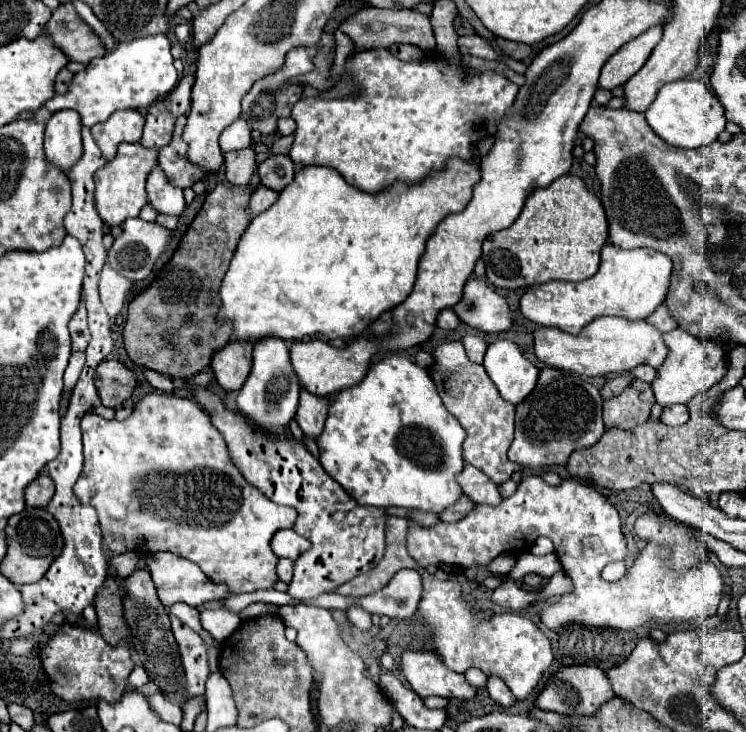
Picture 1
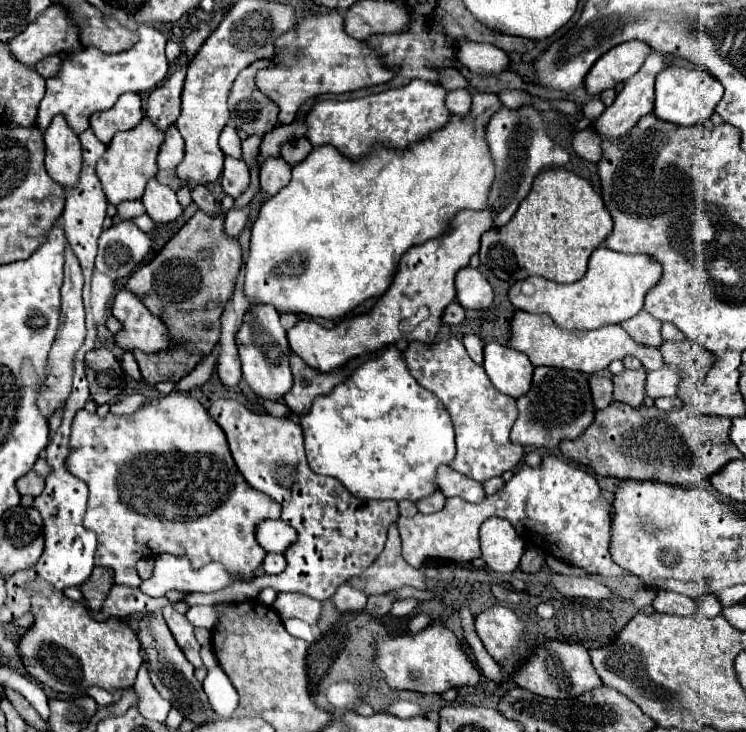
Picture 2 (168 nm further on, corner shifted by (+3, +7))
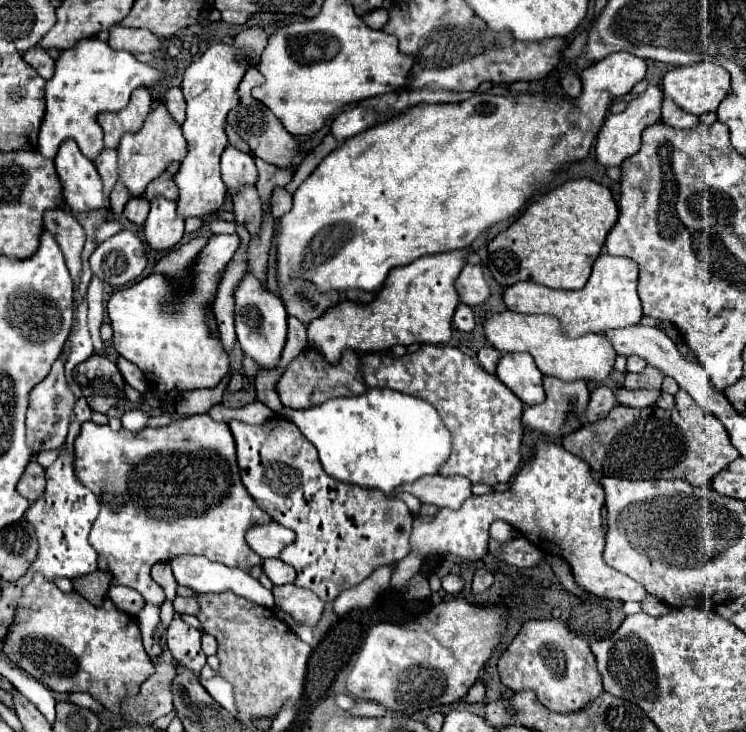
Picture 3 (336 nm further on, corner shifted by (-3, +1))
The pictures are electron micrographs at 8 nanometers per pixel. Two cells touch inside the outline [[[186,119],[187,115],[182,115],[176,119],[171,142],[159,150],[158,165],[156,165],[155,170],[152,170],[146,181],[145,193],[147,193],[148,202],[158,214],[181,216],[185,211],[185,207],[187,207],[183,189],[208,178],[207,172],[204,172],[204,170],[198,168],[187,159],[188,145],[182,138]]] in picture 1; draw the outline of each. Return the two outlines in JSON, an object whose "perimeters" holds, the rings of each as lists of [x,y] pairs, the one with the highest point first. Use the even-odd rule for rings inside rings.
{"perimeters":[[[[182,115],[176,119],[173,128],[171,142],[159,150],[158,165],[166,174],[168,181],[177,188],[189,188],[198,181],[208,178],[198,166],[195,166],[187,159],[188,145],[182,138],[187,115]]],[[[159,165],[149,174],[145,188],[148,202],[158,214],[181,216],[185,211],[183,189],[173,186]]]]}

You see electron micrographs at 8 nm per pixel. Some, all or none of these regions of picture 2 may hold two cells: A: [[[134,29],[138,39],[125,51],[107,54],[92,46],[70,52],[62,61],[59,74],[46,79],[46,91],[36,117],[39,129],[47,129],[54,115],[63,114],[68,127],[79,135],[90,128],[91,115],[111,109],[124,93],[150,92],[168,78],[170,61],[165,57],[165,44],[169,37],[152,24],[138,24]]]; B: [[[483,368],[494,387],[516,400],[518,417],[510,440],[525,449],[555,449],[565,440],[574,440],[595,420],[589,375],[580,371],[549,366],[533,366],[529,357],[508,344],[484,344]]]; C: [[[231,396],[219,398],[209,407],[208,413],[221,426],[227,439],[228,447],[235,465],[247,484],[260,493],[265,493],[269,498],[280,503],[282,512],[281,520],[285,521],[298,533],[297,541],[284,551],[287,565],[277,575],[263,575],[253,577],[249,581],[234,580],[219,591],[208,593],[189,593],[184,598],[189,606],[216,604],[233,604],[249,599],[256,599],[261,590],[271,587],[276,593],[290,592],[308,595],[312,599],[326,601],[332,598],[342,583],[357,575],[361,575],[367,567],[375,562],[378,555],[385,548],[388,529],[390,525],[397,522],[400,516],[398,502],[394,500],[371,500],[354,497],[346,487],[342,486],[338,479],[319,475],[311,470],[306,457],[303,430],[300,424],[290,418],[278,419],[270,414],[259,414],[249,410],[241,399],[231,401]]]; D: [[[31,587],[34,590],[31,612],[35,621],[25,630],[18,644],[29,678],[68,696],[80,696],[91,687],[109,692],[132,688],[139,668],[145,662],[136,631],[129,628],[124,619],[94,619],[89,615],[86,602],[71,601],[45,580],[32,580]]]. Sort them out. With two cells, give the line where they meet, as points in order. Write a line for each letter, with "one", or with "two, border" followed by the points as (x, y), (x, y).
A: one
B: two, border (534, 366), (528, 390), (516, 400)
C: one
D: one

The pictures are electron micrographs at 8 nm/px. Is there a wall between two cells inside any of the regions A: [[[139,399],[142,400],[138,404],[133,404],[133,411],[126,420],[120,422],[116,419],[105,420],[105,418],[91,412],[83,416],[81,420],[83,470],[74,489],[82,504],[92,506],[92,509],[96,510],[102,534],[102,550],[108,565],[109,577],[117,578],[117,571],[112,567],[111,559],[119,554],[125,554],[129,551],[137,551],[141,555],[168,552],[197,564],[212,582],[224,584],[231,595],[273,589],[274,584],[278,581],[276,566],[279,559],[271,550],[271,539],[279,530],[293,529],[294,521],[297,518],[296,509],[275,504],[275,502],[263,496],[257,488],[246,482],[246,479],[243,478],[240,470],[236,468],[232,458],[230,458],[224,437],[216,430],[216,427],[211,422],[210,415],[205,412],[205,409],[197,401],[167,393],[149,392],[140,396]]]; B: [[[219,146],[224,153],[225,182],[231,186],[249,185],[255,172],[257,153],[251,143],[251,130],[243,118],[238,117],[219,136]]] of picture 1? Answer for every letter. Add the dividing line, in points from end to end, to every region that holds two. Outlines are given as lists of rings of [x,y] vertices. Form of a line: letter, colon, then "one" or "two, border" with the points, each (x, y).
A: one
B: two, border (251, 146), (237, 149), (224, 153)

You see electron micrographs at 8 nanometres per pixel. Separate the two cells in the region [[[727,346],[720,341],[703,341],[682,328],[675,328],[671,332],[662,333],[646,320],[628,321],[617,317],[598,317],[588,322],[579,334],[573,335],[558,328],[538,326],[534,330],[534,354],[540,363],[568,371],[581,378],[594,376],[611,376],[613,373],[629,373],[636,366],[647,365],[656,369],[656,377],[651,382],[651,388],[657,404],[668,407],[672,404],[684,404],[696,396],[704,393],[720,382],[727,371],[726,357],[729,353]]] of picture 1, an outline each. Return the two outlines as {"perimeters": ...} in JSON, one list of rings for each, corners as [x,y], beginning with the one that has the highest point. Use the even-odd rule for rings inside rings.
{"perimeters":[[[[598,317],[576,335],[558,328],[538,326],[534,330],[534,354],[540,363],[581,378],[609,377],[613,373],[629,373],[640,365],[658,369],[668,356],[668,348],[664,345],[663,333],[645,319],[628,321],[617,317]]],[[[677,327],[671,332],[663,333],[663,339],[668,348],[668,356],[662,366],[656,369],[656,377],[651,382],[656,402],[660,406],[687,405],[694,396],[716,385],[725,375],[726,357],[730,350],[720,341],[703,341]]]]}

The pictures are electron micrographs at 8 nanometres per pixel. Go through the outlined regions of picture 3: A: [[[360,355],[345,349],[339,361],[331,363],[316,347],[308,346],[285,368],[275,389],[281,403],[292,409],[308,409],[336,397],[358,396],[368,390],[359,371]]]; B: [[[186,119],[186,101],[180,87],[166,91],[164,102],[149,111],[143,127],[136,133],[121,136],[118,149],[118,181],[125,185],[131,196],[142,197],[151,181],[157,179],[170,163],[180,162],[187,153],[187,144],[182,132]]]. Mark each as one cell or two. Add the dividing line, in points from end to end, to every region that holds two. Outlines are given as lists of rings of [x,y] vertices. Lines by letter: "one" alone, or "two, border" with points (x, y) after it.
A: one
B: two, border (163, 102), (167, 111), (181, 126)

